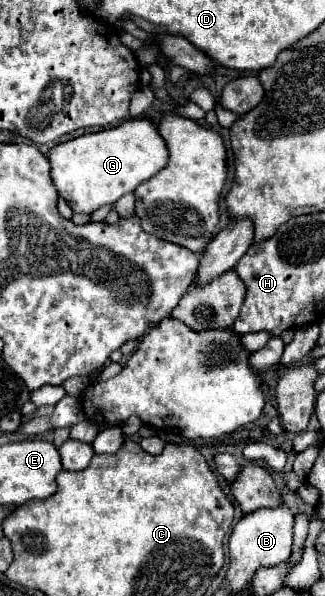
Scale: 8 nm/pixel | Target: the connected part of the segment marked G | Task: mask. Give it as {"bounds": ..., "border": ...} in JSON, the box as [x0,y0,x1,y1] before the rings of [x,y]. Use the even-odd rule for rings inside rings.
{"bounds":[48,120,168,214],"border":[[[128,120],[120,126],[94,134],[84,134],[56,144],[48,152],[50,176],[58,194],[74,212],[92,214],[104,204],[112,204],[166,166],[168,152],[162,136],[150,120]]]}

